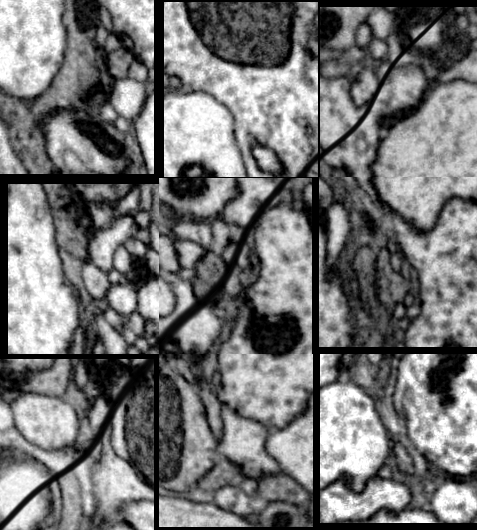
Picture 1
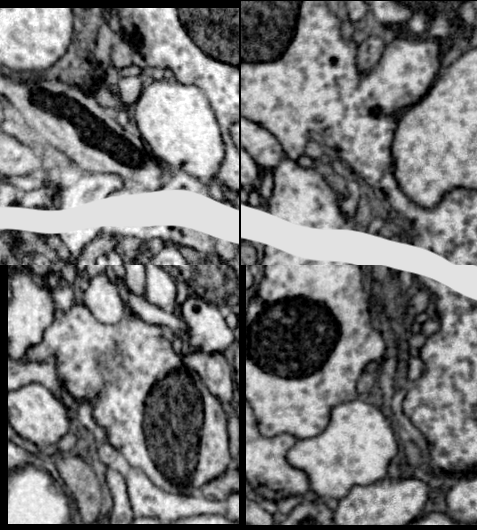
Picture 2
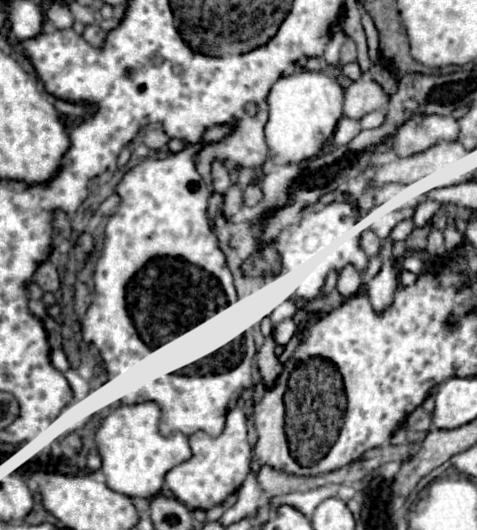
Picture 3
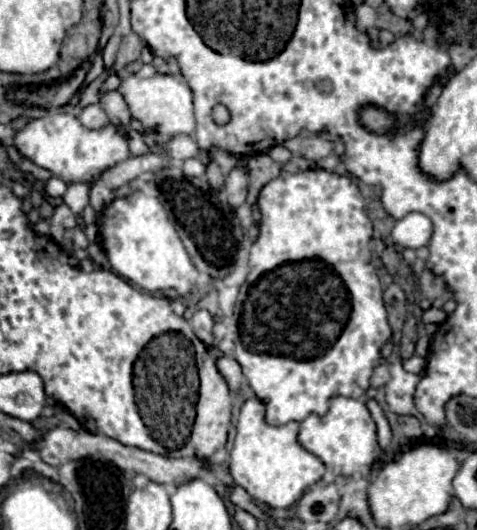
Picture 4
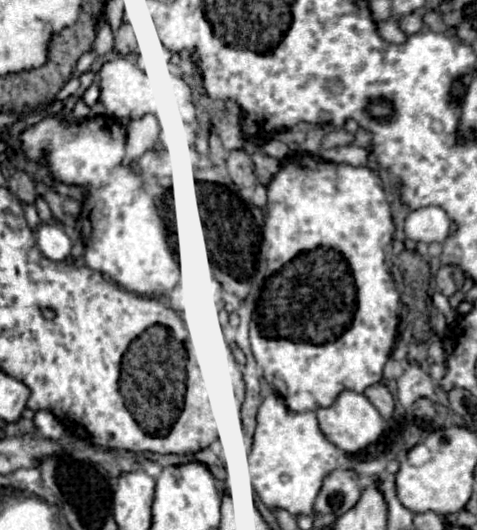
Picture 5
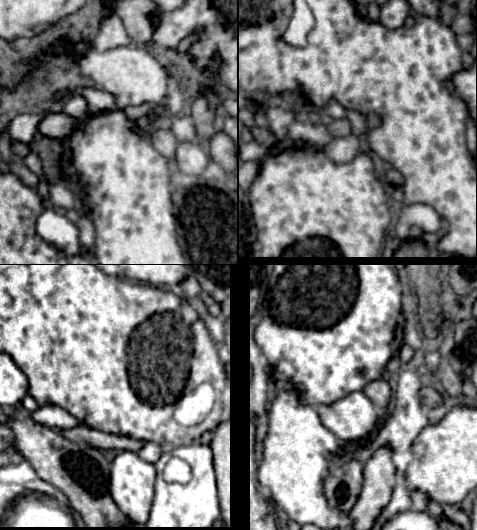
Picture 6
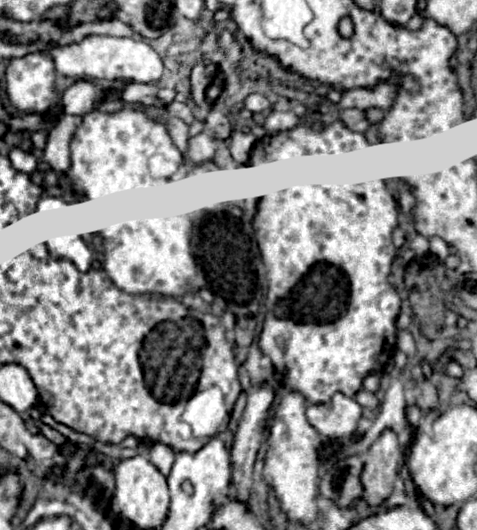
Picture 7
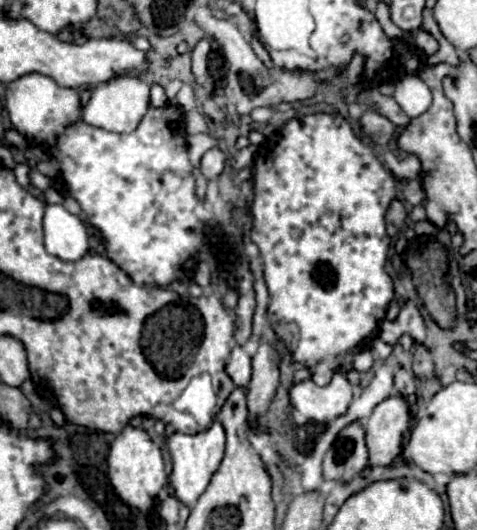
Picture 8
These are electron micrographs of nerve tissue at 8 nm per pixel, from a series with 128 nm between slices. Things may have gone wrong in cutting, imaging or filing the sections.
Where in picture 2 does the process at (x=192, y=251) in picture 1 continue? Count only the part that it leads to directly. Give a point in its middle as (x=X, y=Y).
(x=170, y=264)

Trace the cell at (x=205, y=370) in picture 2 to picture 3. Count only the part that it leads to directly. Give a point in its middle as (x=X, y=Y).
(x=269, y=368)

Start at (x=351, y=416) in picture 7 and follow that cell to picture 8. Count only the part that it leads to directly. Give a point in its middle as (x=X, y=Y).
(x=324, y=403)

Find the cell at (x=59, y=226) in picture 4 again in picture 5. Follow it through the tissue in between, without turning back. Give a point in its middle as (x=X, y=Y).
(x=45, y=215)

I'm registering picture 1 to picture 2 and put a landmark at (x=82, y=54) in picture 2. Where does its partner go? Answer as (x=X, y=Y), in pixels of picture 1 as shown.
(x=79, y=62)

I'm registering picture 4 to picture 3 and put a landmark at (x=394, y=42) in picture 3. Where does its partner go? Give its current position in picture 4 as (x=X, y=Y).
(x=77, y=50)

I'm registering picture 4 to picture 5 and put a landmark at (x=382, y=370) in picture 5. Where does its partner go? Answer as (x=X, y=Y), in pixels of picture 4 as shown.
(x=374, y=372)

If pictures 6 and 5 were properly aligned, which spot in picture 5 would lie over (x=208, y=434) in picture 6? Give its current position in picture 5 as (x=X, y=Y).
(x=208, y=439)

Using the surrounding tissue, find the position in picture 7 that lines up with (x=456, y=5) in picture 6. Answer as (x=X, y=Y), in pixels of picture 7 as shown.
(x=455, y=3)

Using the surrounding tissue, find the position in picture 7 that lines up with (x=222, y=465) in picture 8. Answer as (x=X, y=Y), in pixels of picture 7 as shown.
(x=224, y=471)

